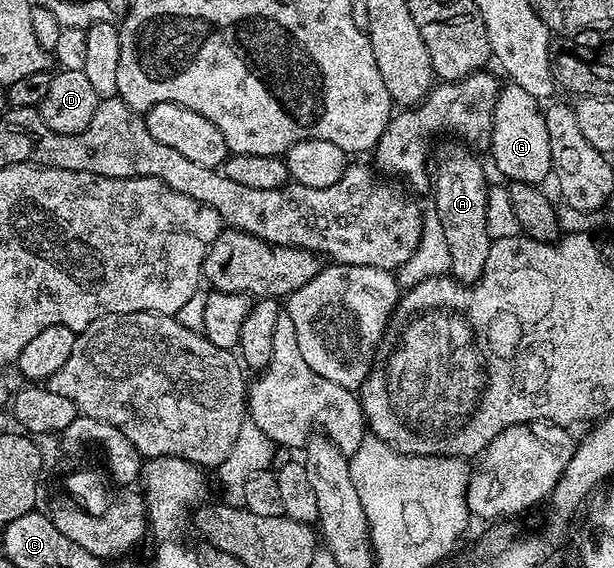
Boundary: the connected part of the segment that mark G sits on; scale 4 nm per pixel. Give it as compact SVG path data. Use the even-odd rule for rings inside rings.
M508 82L501 87L494 106L491 152L492 160L505 176L505 181L540 186L544 179L549 179L552 159L542 104L535 96L526 94L522 86Z

